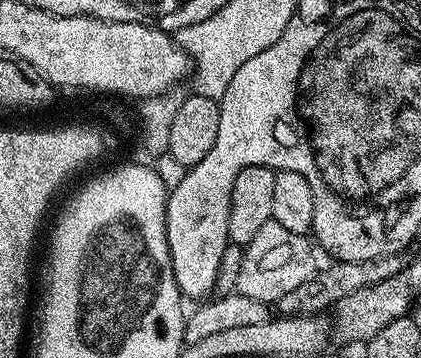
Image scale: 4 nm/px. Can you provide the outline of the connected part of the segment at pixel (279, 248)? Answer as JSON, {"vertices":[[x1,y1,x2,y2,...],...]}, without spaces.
{"vertices":[[271,220,264,223,242,251,242,263,236,277,237,293,252,296,267,304,277,303,284,292,292,292,292,288,314,274,316,263,310,255,309,241,311,239,306,234,288,232,288,228,279,222]]}

